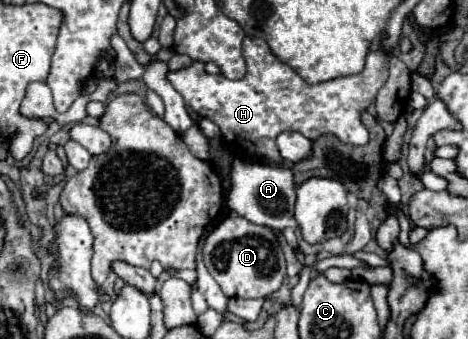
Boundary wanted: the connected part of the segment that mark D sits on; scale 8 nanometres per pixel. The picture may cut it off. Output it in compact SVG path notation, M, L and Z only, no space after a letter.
M230 213L208 237L202 249L208 273L222 287L226 297L262 299L278 291L286 279L286 261L272 229L248 223L244 217Z

